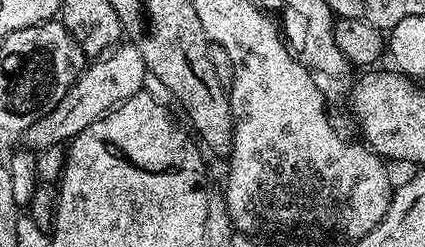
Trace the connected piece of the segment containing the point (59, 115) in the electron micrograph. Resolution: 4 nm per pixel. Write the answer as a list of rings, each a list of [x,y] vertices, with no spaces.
[[[129,42],[120,43],[106,54],[92,59],[83,69],[83,73],[75,79],[75,84],[57,102],[57,106],[47,115],[37,118],[33,126],[22,133],[26,147],[31,150],[42,150],[66,145],[85,126],[93,126],[93,122],[101,119],[105,113],[116,108],[123,100],[133,94],[144,91],[143,79],[148,79],[149,73],[141,54]]]

